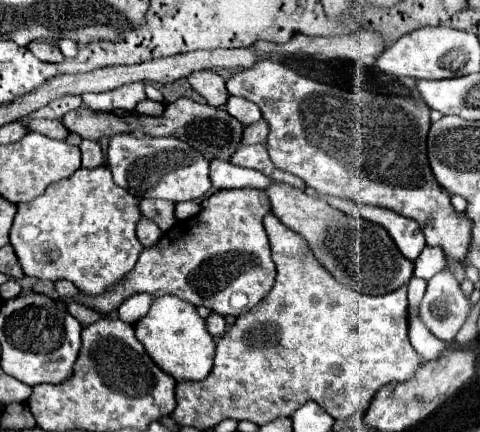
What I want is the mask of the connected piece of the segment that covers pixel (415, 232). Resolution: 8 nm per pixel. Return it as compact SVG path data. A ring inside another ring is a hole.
M318 194L318 198L324 198L328 204L332 204L334 208L348 212L352 216L358 218L366 218L370 222L376 222L380 226L384 226L388 230L388 234L392 236L392 240L396 242L398 250L408 258L408 260L416 260L418 254L422 252L422 248L426 246L424 242L424 232L420 228L420 224L416 224L410 218L404 218L392 210L384 210L384 208L376 208L376 206L356 206L350 200L344 198L334 198L334 196L322 196Z

